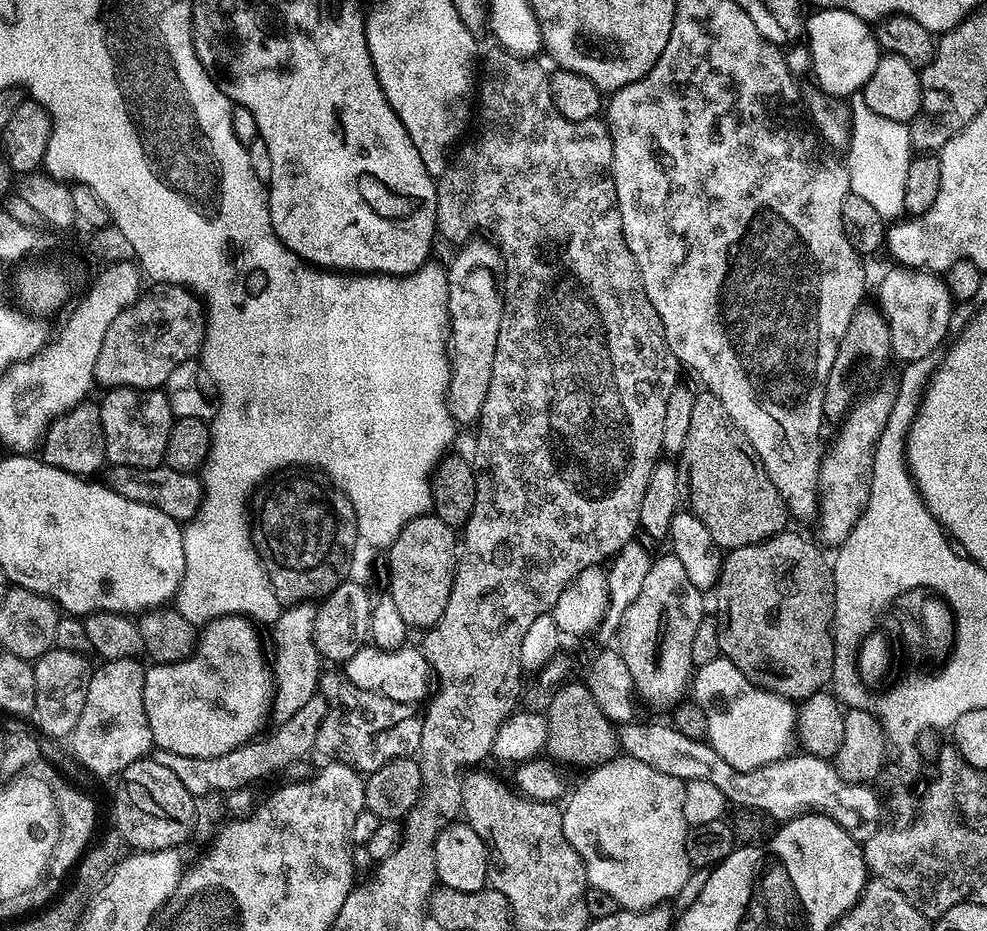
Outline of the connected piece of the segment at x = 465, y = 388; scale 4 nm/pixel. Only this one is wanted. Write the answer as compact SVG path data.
M480 238L473 239L459 249L460 252L452 260L452 265L447 265L446 271L448 273L448 300L447 300L447 327L446 327L446 357L448 364L448 412L452 415L453 421L457 425L463 424L475 425L482 414L482 406L488 397L488 387L490 386L490 370L494 362L494 350L496 349L496 342L498 340L498 326L500 325L500 314L504 309L504 298L502 295L501 285L498 283L498 269L501 267L502 259L499 251L491 243L483 244Z

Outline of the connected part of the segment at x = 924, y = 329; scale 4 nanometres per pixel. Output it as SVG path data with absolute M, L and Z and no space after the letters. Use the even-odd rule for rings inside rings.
M903 266L892 269L880 280L880 305L892 339L891 351L900 362L925 360L950 332L954 301L943 279L927 270L911 270Z

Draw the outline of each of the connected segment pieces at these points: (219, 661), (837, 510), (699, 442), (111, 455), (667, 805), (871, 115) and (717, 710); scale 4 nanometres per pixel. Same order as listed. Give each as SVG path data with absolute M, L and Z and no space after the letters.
M220 616L217 620L210 621L209 624L203 625L202 631L198 636L198 643L195 652L188 660L183 660L177 664L157 664L148 666L144 669L144 710L148 725L150 726L150 734L152 735L152 743L156 748L162 750L170 750L170 754L182 754L190 758L214 758L226 754L230 750L234 750L238 745L247 743L256 733L255 730L261 722L263 716L267 715L269 706L272 701L274 691L274 681L272 679L272 669L266 654L260 650L260 636L256 633L257 625L246 616Z
M873 391L871 395L861 399L853 407L847 420L843 423L844 429L840 432L840 438L832 454L825 453L821 459L818 525L820 524L821 538L819 539L825 545L839 546L844 543L844 539L856 524L857 517L860 516L868 501L876 440L892 409L893 393L880 391Z
M700 390L700 392L697 391L694 395L694 410L692 411L692 413L690 413L690 431L687 432L686 442L682 446L682 450L678 453L678 460L680 460L681 465L679 464L679 467L682 469L682 472L683 472L682 467L684 467L684 472L686 475L688 475L688 504L687 504L687 507L690 509L691 512L693 512L694 515L697 516L697 518L699 518L700 521L702 521L702 523L704 523L704 525L706 526L706 530L710 530L710 534L714 538L714 542L721 549L731 550L734 548L741 548L742 546L748 546L750 544L756 544L758 541L765 540L766 538L773 536L774 534L783 532L785 531L785 529L789 527L790 517L788 515L788 510L787 508L785 508L784 503L782 502L782 498L780 497L780 495L778 494L778 490L774 486L774 482L770 482L770 474L766 474L766 470L764 469L764 467L762 466L762 462L760 461L759 454L754 450L754 446L750 446L750 442L746 438L746 434L742 434L742 430L738 430L738 426L734 422L734 418L730 418L730 414L726 414L726 406L722 406L722 402L718 399L717 396L715 396L715 394L713 394L710 391Z
M109 388L98 400L107 463L115 466L134 466L135 468L158 468L164 464L166 442L174 417L170 402L163 391L155 388Z
M623 754L617 755L615 760L607 760L604 764L595 765L589 772L592 773L573 790L572 797L570 792L567 797L568 805L563 805L562 808L564 833L570 846L574 846L574 850L578 850L578 854L584 859L589 885L606 890L617 900L621 909L629 912L646 912L650 908L659 908L665 902L673 901L693 871L691 862L686 858L686 838L690 825L682 814L685 781L674 778L670 774L662 774L662 770L654 770L654 766L646 766L646 762L638 762L634 757Z
M860 92L850 95L848 107L850 135L846 145L848 154L844 158L844 165L848 169L848 187L851 192L858 194L858 198L870 202L878 214L886 218L899 217L905 211L903 194L906 174L909 173L913 159L911 156L914 155L911 127L875 113L866 106L864 95Z
M717 658L696 668L690 680L690 692L706 714L708 743L730 766L743 772L754 770L783 760L793 751L792 740L794 744L798 732L797 705L785 696L750 683L734 662Z

